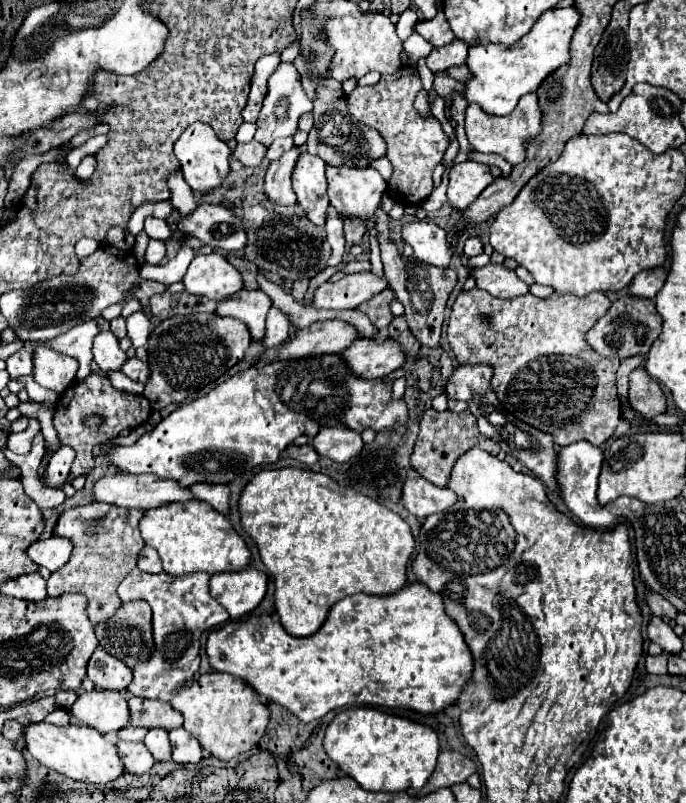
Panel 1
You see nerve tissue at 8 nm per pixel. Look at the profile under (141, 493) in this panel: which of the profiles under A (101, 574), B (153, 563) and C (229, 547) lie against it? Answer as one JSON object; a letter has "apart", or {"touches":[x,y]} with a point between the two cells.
{"A":{"touches":[118,506]},"B":"apart","C":{"touches":[167,503]}}

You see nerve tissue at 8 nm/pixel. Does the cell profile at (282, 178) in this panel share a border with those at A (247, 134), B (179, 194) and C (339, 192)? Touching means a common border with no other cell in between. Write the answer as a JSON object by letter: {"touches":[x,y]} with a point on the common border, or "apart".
{"A":"apart","B":"apart","C":"apart"}

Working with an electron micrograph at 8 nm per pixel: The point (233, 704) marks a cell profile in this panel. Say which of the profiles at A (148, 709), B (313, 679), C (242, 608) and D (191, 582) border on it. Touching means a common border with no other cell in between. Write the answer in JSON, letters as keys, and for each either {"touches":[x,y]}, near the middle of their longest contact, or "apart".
{"A":{"touches":[178,711]},"B":{"touches":[242,680]},"C":"apart","D":{"touches":[187,682]}}

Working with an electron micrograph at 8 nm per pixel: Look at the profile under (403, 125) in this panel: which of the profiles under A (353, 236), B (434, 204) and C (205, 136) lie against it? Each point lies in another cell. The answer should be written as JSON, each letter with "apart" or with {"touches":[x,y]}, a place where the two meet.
{"A":"apart","B":{"touches":[427,197]},"C":"apart"}

